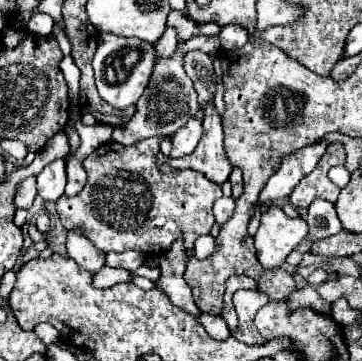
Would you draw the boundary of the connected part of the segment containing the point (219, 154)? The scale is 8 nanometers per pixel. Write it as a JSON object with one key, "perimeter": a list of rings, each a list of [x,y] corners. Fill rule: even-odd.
{"perimeter":[[[207,105],[205,115],[203,115],[203,137],[199,141],[195,151],[187,157],[172,159],[165,157],[162,153],[157,155],[157,165],[168,163],[172,167],[179,169],[195,169],[207,175],[207,179],[215,183],[225,183],[233,165],[229,163],[225,149],[223,149],[223,127],[221,119],[215,111],[215,105]]]}

